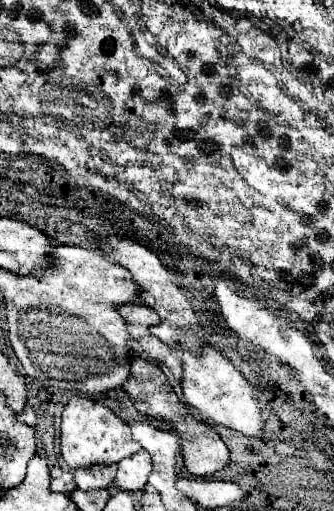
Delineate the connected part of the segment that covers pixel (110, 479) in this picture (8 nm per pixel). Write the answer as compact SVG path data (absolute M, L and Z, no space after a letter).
M116 464L112 466L100 466L100 468L92 468L92 470L74 470L74 480L76 486L84 492L90 490L110 490L114 492L114 480L116 480Z

